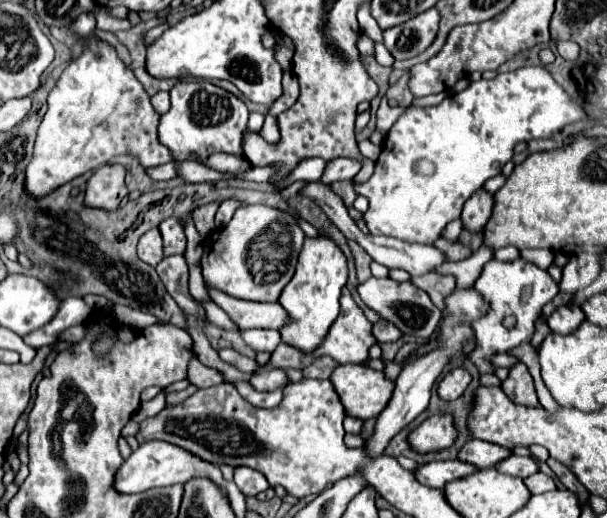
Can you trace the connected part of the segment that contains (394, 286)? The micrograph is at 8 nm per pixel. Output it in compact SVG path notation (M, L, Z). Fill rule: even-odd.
M368 278L358 284L358 294L362 302L378 312L384 320L392 322L402 334L412 334L416 338L428 340L440 322L440 310L432 304L430 296L424 290L418 290L412 282L394 282L390 278Z

